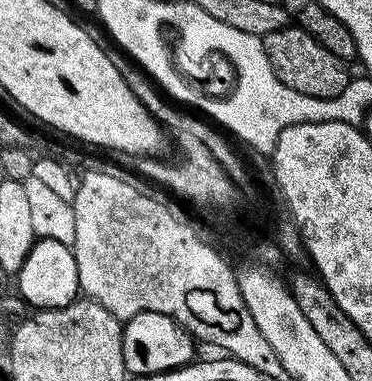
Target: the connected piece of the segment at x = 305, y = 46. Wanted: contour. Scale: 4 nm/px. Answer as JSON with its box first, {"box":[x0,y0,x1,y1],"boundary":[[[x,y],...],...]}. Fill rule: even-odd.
{"box":[263,23,349,99],"boundary":[[[292,23],[281,31],[273,31],[263,38],[263,50],[277,71],[277,79],[285,83],[285,87],[293,87],[293,91],[301,91],[301,95],[313,95],[317,99],[333,99],[333,95],[341,95],[349,80],[348,66],[333,51],[325,51],[313,35]]]}

